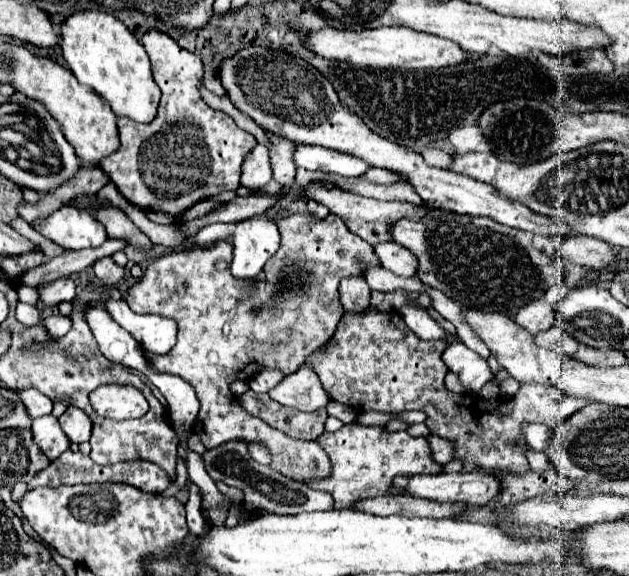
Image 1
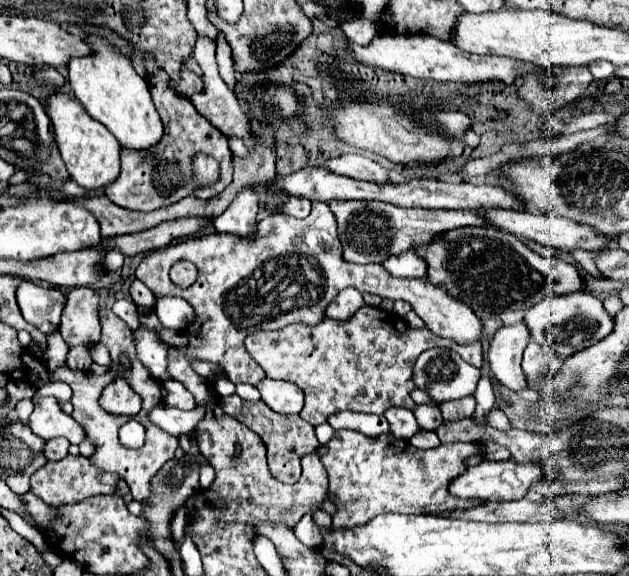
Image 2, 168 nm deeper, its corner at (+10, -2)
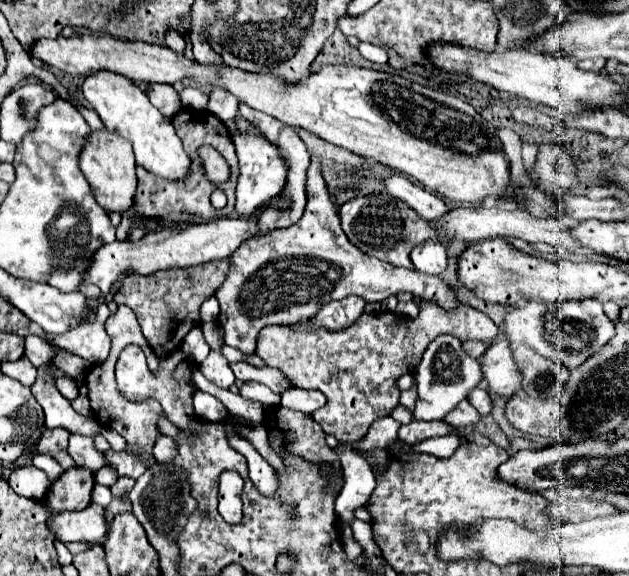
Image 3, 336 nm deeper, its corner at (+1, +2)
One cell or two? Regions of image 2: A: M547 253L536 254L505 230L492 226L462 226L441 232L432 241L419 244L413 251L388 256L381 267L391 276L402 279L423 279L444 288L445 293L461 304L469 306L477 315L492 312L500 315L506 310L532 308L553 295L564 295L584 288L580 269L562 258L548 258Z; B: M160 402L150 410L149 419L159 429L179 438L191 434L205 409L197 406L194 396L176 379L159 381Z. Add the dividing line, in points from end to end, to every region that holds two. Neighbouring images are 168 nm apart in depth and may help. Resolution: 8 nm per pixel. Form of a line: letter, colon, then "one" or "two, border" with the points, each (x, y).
A: two, border (413, 250), (424, 262), (425, 276)
B: two, border (160, 402), (162, 401), (185, 410), (197, 406)

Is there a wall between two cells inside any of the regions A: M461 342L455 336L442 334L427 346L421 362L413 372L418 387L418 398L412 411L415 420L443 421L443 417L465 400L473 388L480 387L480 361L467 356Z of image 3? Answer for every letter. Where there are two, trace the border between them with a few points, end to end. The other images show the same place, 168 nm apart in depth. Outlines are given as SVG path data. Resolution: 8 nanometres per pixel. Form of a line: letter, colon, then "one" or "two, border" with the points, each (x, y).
A: one

